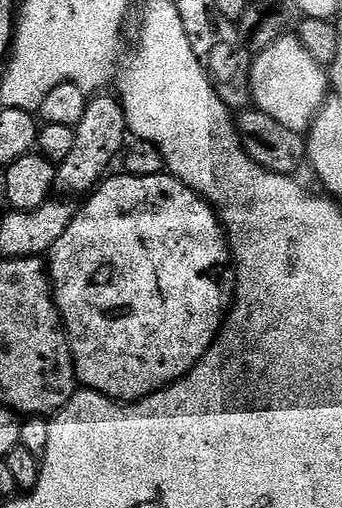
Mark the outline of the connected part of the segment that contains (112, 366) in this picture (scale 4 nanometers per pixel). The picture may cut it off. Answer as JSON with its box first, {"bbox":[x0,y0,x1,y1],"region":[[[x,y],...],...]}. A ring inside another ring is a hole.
{"bbox":[49,174,235,402],"region":[[[126,174],[108,175],[94,192],[86,197],[84,208],[75,213],[73,222],[61,238],[51,247],[49,271],[51,287],[55,293],[55,304],[67,329],[67,340],[75,359],[75,379],[84,389],[100,392],[111,400],[134,402],[144,400],[162,388],[168,388],[194,370],[197,362],[209,350],[209,346],[219,337],[231,305],[235,299],[235,266],[229,237],[215,209],[189,186],[170,174],[153,178],[137,178]]]}

